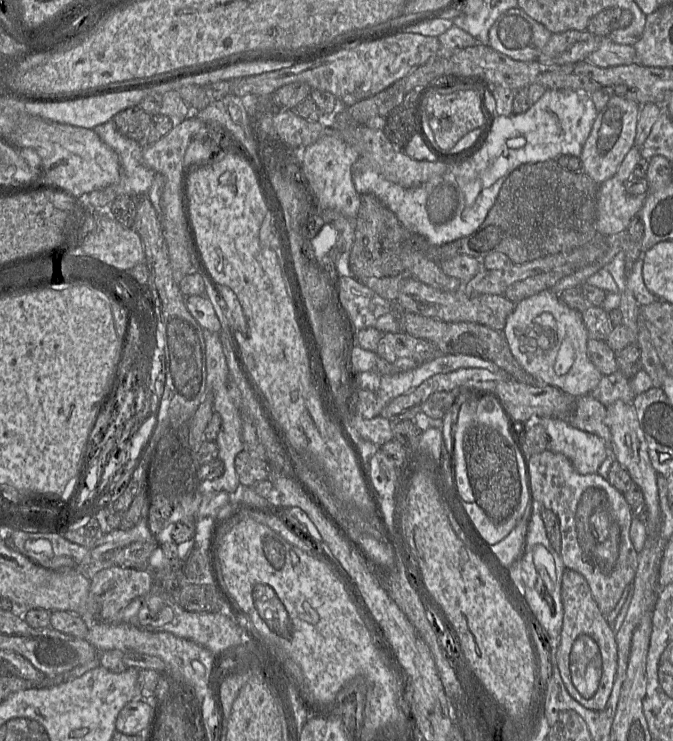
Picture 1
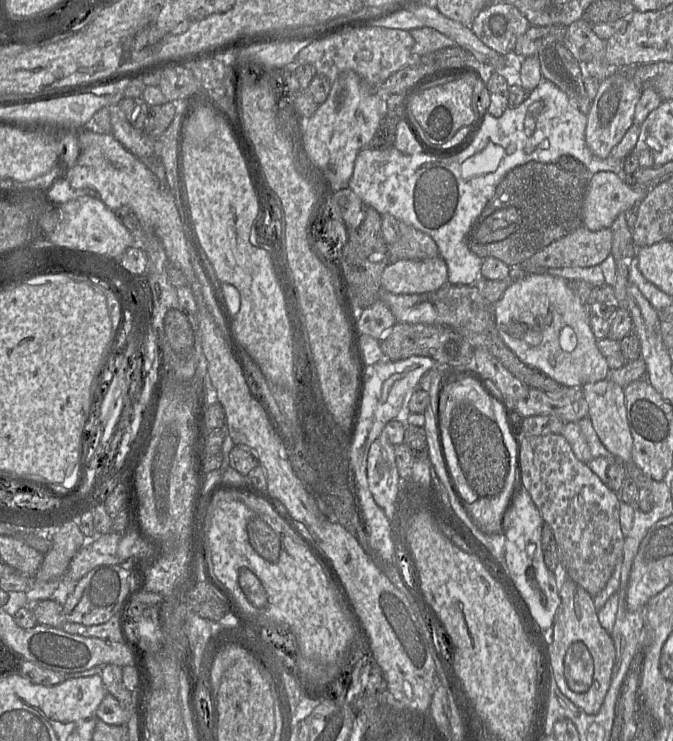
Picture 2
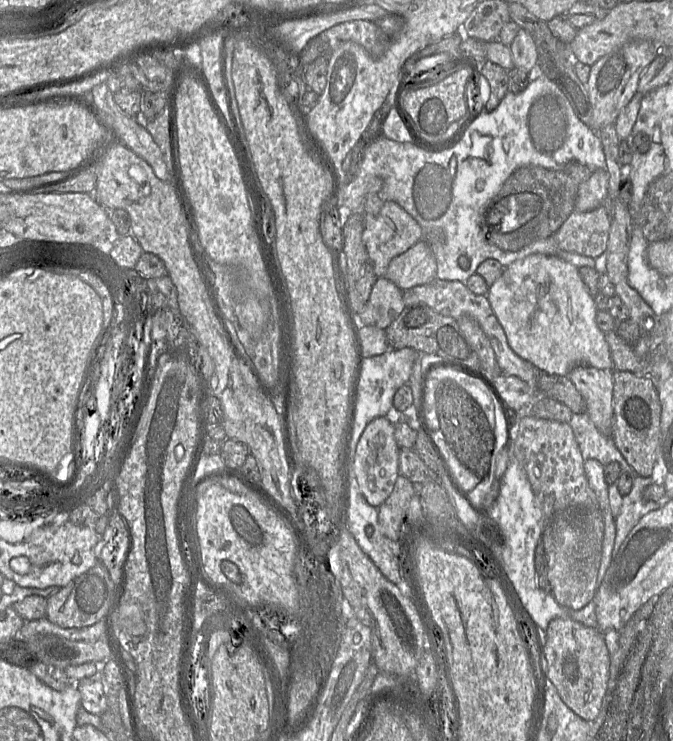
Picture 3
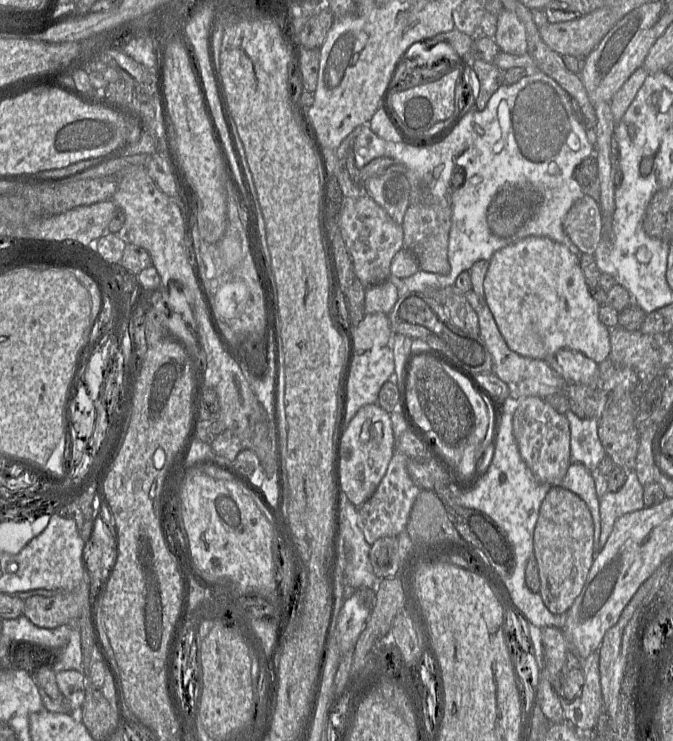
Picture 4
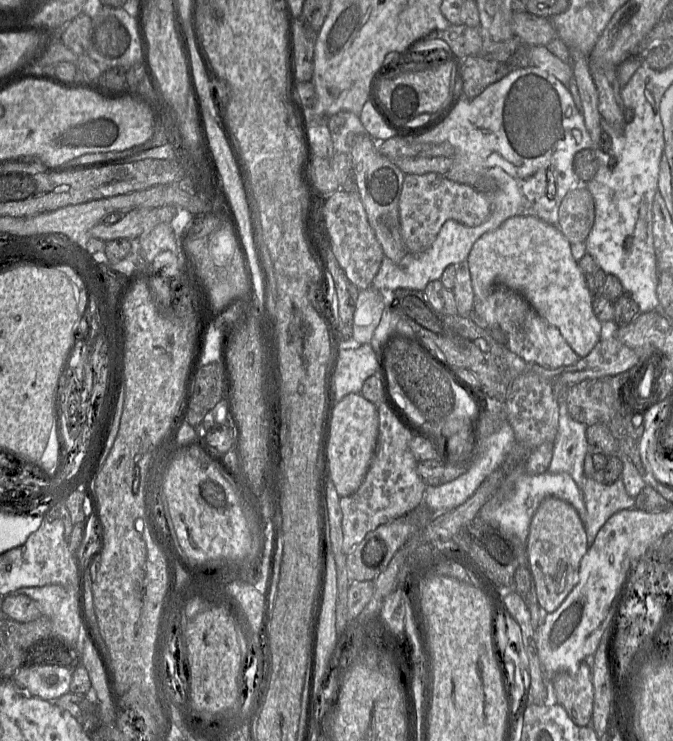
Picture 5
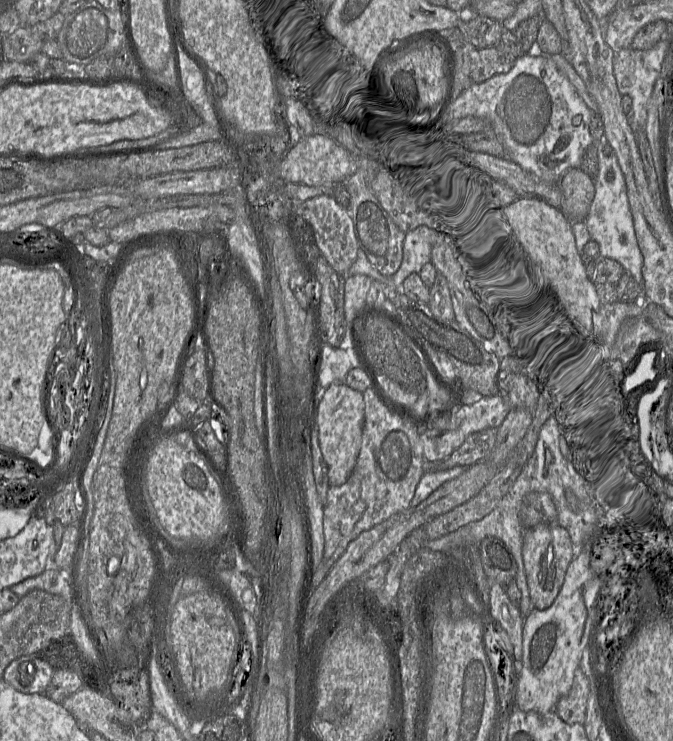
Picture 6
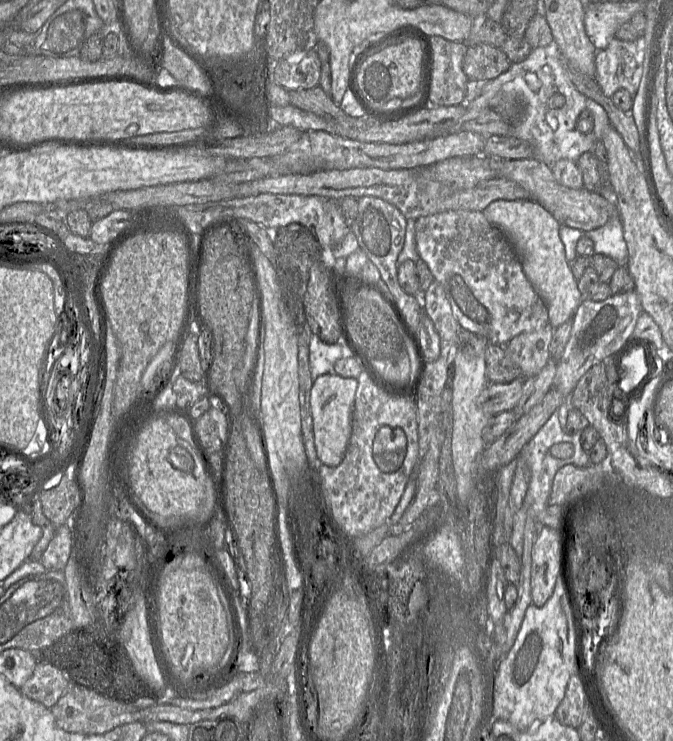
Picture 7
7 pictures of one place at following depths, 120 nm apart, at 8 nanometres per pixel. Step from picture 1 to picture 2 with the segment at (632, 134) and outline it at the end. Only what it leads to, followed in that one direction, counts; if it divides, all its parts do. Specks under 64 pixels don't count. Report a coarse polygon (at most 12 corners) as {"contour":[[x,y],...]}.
{"contour":[[625,70],[600,81],[586,143],[602,159],[634,123],[641,86]]}

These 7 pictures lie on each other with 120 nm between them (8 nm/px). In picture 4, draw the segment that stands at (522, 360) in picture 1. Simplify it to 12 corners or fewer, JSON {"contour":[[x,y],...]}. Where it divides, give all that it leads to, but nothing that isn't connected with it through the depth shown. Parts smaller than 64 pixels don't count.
{"contour":[[528,236],[489,260],[507,346],[610,358],[579,257]]}

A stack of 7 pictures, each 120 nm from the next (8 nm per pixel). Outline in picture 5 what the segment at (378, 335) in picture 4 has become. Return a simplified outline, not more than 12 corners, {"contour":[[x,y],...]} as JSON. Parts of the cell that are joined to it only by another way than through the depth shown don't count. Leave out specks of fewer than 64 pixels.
{"contour":[[359,290],[351,338],[370,344],[385,303],[379,290]]}

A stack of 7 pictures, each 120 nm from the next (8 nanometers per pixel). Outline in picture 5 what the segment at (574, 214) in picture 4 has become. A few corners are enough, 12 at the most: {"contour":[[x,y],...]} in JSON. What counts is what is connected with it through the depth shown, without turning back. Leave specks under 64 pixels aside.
{"contour":[[586,185],[565,195],[559,229],[570,244],[585,243],[595,221]]}

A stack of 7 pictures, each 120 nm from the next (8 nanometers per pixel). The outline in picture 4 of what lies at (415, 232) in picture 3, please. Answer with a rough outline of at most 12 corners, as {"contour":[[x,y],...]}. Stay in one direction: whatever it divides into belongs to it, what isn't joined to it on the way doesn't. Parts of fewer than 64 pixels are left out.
{"contour":[[344,197],[340,232],[365,287],[404,246],[372,197]]}

